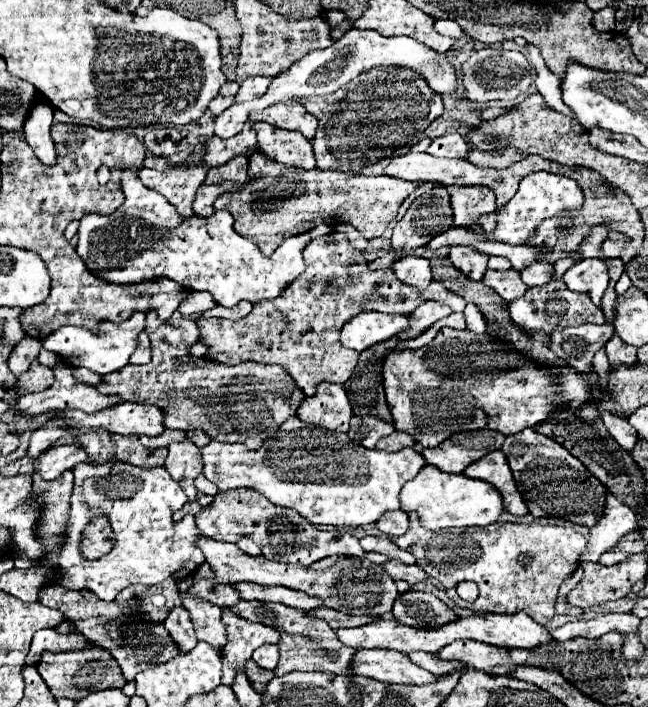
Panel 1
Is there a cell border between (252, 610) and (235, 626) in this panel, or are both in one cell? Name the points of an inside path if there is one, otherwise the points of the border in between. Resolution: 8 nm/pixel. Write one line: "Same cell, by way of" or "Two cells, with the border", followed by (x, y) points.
Two cells, with the border (231, 608), (236, 615), (244, 617), (248, 621), (261, 623), (262, 625), (277, 629), (280, 634), (278, 644)

